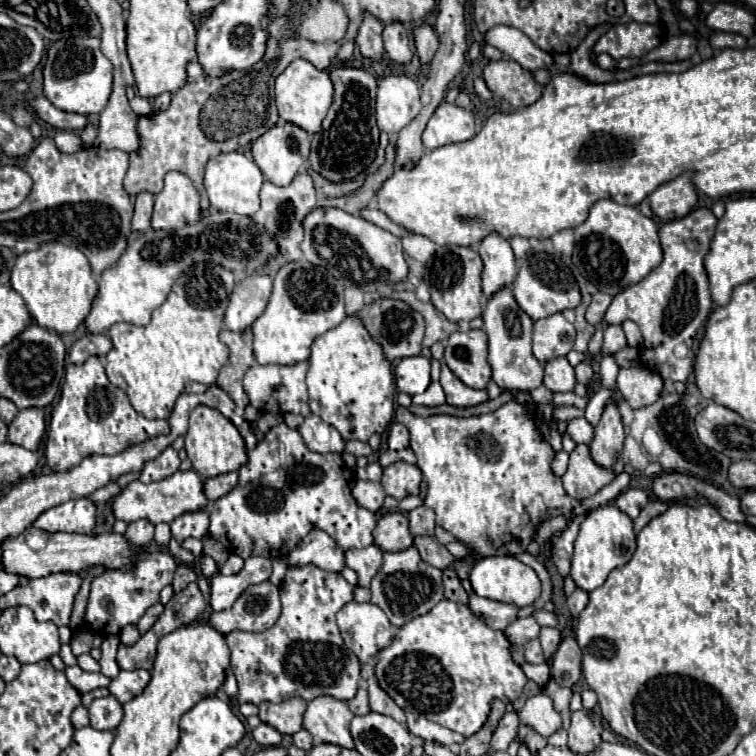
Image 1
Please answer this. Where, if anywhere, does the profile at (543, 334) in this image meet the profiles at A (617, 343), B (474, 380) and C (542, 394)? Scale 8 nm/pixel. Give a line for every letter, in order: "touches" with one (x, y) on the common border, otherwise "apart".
A: apart
B: apart
C: apart

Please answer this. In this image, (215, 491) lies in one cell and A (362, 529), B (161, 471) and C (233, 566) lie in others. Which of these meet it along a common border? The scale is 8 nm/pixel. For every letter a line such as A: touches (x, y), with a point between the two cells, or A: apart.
A: touches (228, 492)
B: apart
C: apart

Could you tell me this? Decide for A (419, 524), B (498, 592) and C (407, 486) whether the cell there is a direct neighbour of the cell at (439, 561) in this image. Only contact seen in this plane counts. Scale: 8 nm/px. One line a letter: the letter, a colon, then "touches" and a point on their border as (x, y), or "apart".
A: touches (423, 535)
B: apart
C: apart

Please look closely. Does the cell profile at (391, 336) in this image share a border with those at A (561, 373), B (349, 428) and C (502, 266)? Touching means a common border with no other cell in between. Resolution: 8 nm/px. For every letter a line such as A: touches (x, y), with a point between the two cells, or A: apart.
A: apart
B: touches (374, 339)
C: apart

